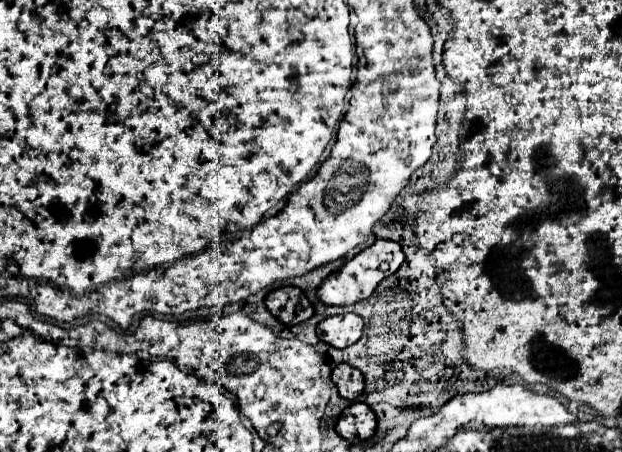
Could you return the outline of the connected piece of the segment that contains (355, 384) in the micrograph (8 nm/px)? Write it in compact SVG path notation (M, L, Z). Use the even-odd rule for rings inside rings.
M341 363L341 365L335 367L333 381L335 381L337 389L339 389L339 395L349 399L349 401L355 401L363 393L363 387L365 387L361 371L347 365L347 363Z

